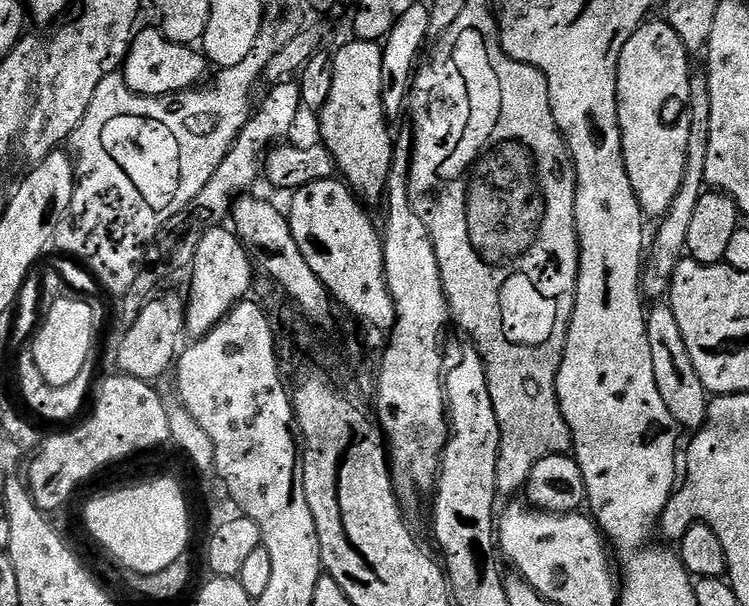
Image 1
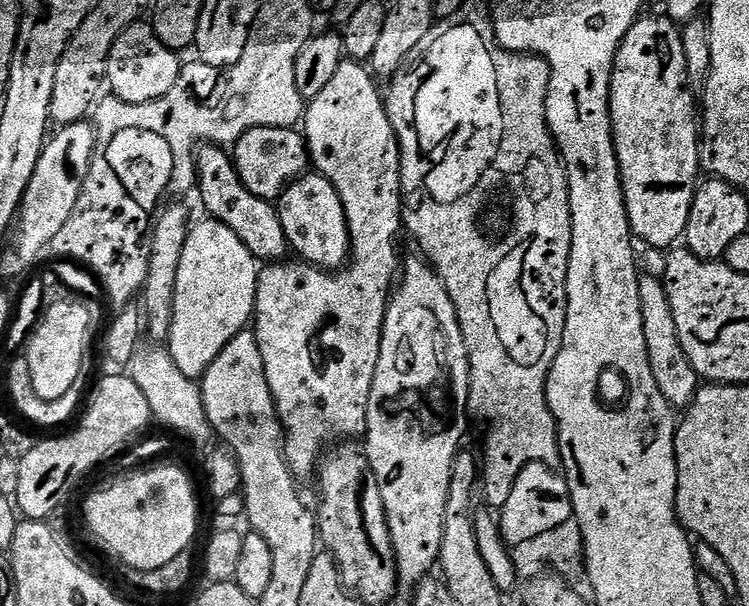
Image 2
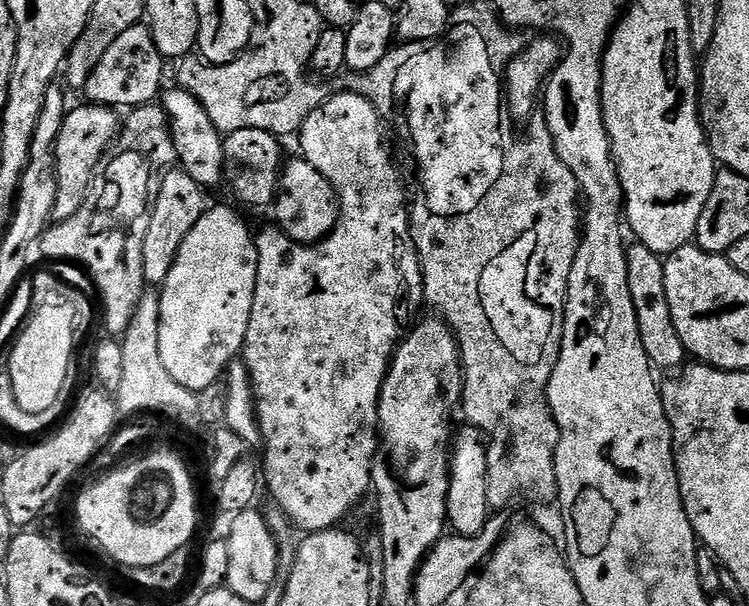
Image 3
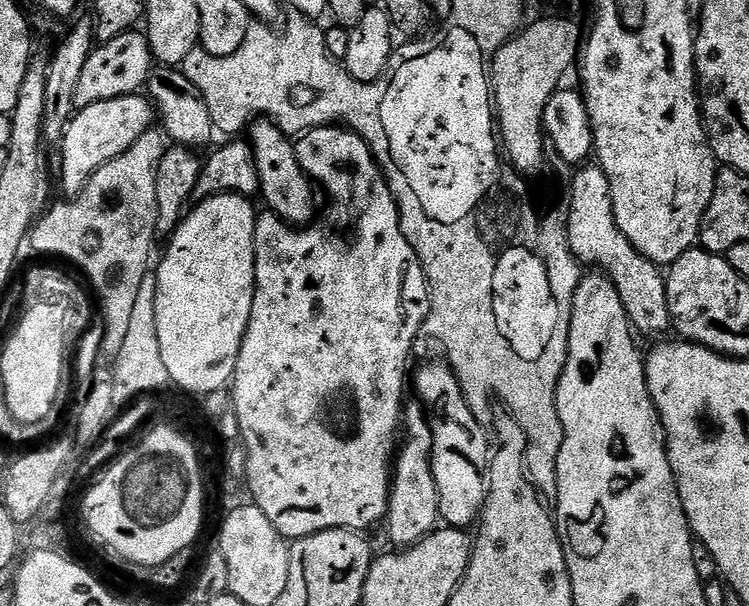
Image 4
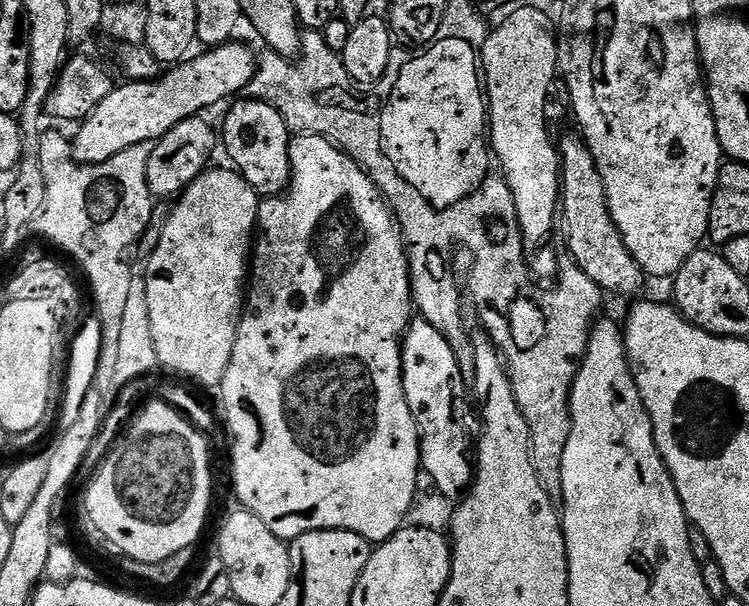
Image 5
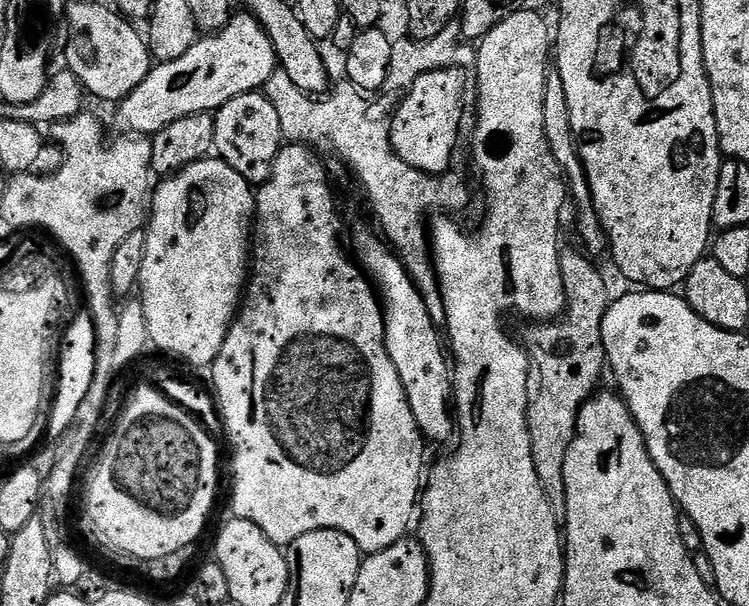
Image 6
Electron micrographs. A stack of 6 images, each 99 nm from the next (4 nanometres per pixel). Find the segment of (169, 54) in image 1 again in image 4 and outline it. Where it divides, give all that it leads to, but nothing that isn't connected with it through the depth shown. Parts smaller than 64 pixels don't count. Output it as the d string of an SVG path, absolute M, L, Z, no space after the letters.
M129 30L97 45L84 64L76 94L76 108L82 109L96 101L113 100L116 97L135 95L148 80L154 65L154 57L147 35Z

